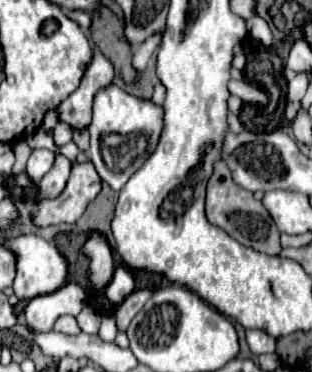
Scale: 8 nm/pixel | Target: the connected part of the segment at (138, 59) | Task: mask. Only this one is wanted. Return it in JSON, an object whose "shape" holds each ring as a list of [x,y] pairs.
{"shape":[[[153,33],[141,45],[135,47],[135,51],[133,51],[133,67],[137,71],[143,71],[145,69],[147,61],[151,59],[151,55],[153,55],[155,47],[159,47],[159,43],[161,43],[161,33]]]}

